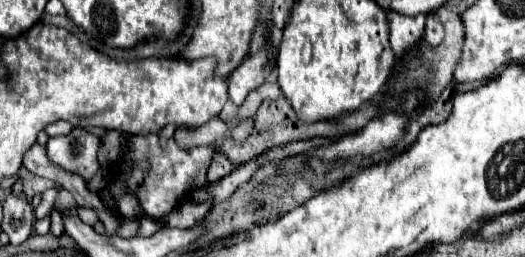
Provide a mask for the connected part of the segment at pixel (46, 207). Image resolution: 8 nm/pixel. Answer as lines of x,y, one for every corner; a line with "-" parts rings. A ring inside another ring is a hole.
46,190
42,194
42,202
34,208
36,210
36,218
44,218
46,214
50,214
56,208
56,198
58,198
56,190

